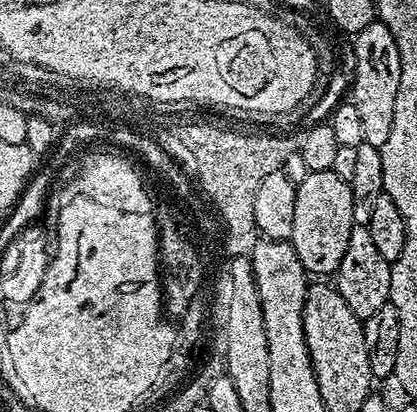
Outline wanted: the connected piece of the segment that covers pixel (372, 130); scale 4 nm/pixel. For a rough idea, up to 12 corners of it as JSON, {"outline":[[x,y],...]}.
{"outline":[[381,21],[354,36],[365,143],[389,141],[401,53]]}

